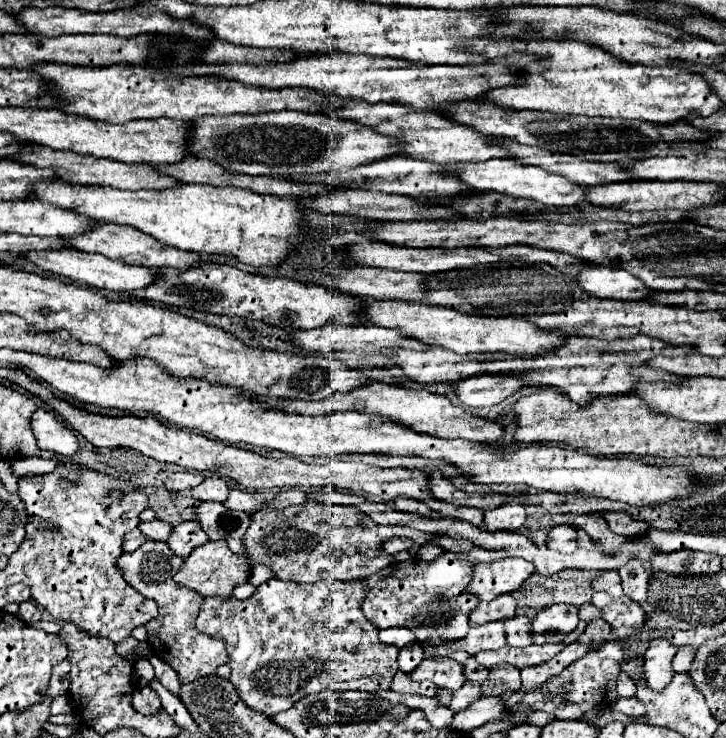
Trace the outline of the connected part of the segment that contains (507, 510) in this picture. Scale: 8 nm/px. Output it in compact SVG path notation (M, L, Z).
M518 503L500 505L494 511L484 513L484 529L486 531L516 531L522 527L526 519L526 511Z

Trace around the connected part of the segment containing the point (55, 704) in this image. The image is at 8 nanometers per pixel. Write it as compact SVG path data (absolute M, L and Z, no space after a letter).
M60 695L56 699L52 699L50 703L50 713L52 715L58 715L58 713L70 713L72 707L70 707L70 699L66 695Z

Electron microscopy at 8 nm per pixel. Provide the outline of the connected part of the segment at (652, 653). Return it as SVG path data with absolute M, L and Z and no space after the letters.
M658 639L650 643L650 649L644 655L644 675L646 685L652 691L664 691L664 687L670 683L674 669L672 669L672 657L676 655L676 647L672 647L668 641Z

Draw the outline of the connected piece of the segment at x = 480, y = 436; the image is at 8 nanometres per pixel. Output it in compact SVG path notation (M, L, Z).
M368 383L364 387L356 387L348 393L336 393L330 395L324 401L304 401L304 399L268 399L264 401L268 407L276 407L276 411L288 411L288 413L300 413L300 415L324 415L332 411L360 411L362 415L384 415L390 419L400 419L400 423L408 423L414 431L436 435L444 439L468 439L468 441L496 441L502 435L502 427L494 421L488 421L484 417L478 417L470 413L468 409L454 407L446 397L430 393L430 391L414 391L414 389L402 389L388 383Z

